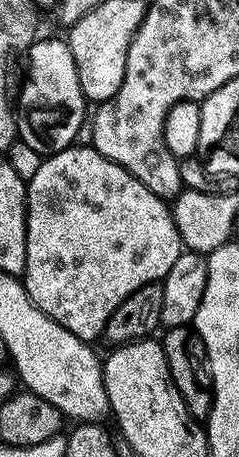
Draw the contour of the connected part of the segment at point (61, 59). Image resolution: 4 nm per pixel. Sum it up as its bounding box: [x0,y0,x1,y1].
[16,38,86,157]

